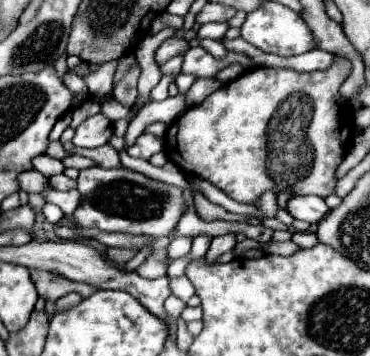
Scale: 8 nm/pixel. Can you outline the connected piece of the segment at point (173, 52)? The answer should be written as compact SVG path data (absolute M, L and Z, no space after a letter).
M171 36L171 38L167 38L167 40L157 48L155 60L157 60L157 64L161 64L161 62L165 62L165 60L177 56L177 54L185 54L189 48L191 48L191 46L189 46L187 40L179 40L179 38Z

